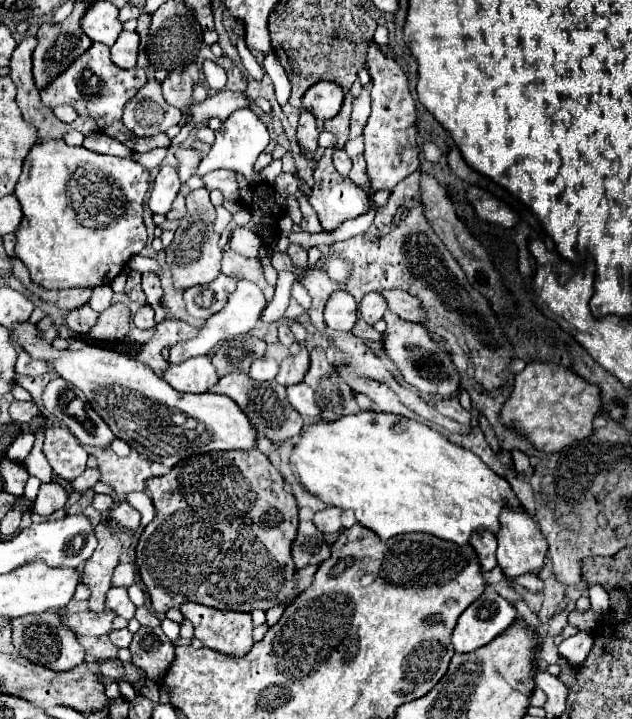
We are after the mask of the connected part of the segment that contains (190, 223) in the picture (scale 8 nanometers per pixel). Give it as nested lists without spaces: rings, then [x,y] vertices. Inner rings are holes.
[[[198,188],[192,190],[186,196],[186,214],[180,220],[180,226],[176,230],[176,238],[172,244],[164,250],[166,252],[166,262],[172,270],[174,276],[174,288],[186,290],[196,284],[208,284],[220,274],[220,260],[222,260],[222,250],[218,246],[220,234],[214,232],[214,220],[216,220],[216,210],[210,202],[208,190]]]

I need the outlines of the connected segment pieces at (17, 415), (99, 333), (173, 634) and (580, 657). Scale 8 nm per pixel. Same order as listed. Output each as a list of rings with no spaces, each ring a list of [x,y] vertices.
[[[12,402],[10,404],[10,416],[14,422],[30,422],[38,416],[38,406],[34,402]]]
[[[112,304],[106,308],[90,330],[94,340],[122,340],[130,330],[130,310],[126,304]]]
[[[164,618],[164,620],[162,620],[162,630],[164,630],[164,634],[166,634],[174,644],[178,644],[178,646],[184,644],[184,640],[180,638],[180,626],[178,626],[176,622]]]
[[[578,632],[570,638],[564,638],[558,644],[558,652],[566,660],[566,664],[576,672],[584,664],[584,660],[588,658],[588,652],[590,652],[592,644],[594,644],[594,640],[588,632]]]

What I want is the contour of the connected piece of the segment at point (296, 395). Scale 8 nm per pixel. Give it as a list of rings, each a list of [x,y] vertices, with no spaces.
[[[304,382],[288,386],[288,400],[302,416],[320,418],[320,414],[322,414],[322,410],[318,408],[318,404],[314,400],[314,390],[310,390],[310,386]]]

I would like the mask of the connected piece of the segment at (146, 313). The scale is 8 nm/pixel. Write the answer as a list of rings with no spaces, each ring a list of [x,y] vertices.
[[[148,304],[142,306],[142,308],[136,312],[136,316],[134,316],[134,324],[136,324],[138,328],[142,328],[142,330],[154,328],[154,310],[152,310]]]

